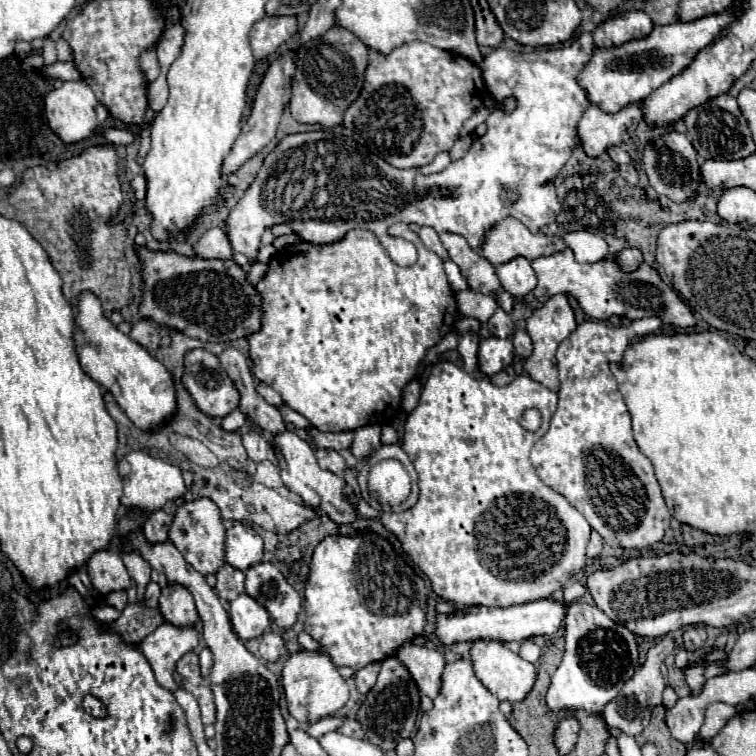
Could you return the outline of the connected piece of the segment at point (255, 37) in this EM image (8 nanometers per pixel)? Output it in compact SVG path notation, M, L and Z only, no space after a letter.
M264 17L250 31L250 47L256 59L266 59L298 31L296 17Z

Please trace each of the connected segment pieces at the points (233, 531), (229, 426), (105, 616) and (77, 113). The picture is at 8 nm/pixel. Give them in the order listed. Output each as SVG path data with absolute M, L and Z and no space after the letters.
M234 523L226 531L226 561L246 571L262 561L262 537L248 523Z
M234 409L230 415L222 419L222 427L226 431L238 431L240 427L244 427L244 423L246 423L246 413L242 409Z
M104 605L104 607L98 607L92 611L92 617L102 623L114 623L114 619L118 619L118 615L120 615L120 611L114 609L112 605Z
M66 81L62 87L46 95L46 119L50 129L64 143L78 143L96 127L96 97L90 85L80 81Z

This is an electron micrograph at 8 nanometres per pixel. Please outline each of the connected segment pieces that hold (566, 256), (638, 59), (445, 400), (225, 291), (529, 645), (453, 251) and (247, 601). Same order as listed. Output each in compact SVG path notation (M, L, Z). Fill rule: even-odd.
M564 249L550 257L540 257L532 261L532 267L538 277L538 285L532 293L526 295L526 303L530 307L540 307L548 301L548 297L556 293L574 295L584 309L586 315L592 319L608 319L612 315L628 317L628 319L644 319L644 317L658 317L662 325L688 329L696 325L696 319L688 305L682 301L680 293L666 283L658 271L646 263L640 265L634 273L620 273L614 261L598 261L598 263L578 263L570 249Z
M734 1L732 7L722 13L706 15L690 23L676 21L672 25L654 27L654 31L648 37L628 41L622 47L596 47L592 59L582 67L578 75L578 85L586 91L588 101L598 103L598 107L602 107L602 111L606 113L618 113L622 107L630 103L642 103L654 89L670 81L674 75L682 73L694 61L694 55L702 47L708 47L714 41L714 35L718 35L722 27L734 23L734 19L742 15L742 11L742 1Z
M440 361L432 367L430 377L426 379L426 385L422 389L422 397L416 405L416 409L408 415L406 425L404 425L404 439L402 439L402 449L408 453L412 459L416 471L418 471L418 485L420 485L420 497L418 503L408 509L406 513L382 513L380 521L384 527L396 535L396 539L402 543L402 549L410 555L410 559L426 573L430 579L432 591L442 597L444 601L450 601L454 605L486 605L486 607L510 607L510 605L520 605L532 601L532 597L552 597L556 591L564 589L566 581L572 581L576 573L580 573L586 565L586 545L590 541L590 525L584 519L582 513L578 513L560 493L554 489L546 487L538 475L534 465L530 463L530 449L532 445L546 433L546 427L550 425L550 419L556 411L558 405L558 393L550 391L542 383L534 381L530 375L518 375L510 385L498 387L490 383L488 379L478 381L472 379L464 369L450 361ZM526 409L538 409L542 415L542 425L538 431L526 431L520 425L520 417Z
M138 249L142 261L142 283L144 295L140 303L140 315L156 321L158 325L172 327L188 337L204 343L234 341L250 337L262 327L262 297L256 287L248 281L242 267L228 259L196 259L184 257L174 251L150 251Z
M528 639L528 641L522 643L522 647L520 647L520 657L522 659L526 659L530 663L536 663L540 659L540 655L542 655L542 651L540 651L540 647L534 641Z
M442 233L440 239L442 239L442 245L446 247L450 259L460 267L462 275L466 277L470 289L474 289L476 293L484 293L484 295L496 295L500 307L510 313L512 305L514 305L514 297L508 295L500 287L500 281L498 281L498 275L494 271L494 265L488 263L482 255L474 253L468 247L466 239L460 237L460 235Z
M242 593L230 603L230 621L240 639L254 639L270 625L270 615L256 599Z

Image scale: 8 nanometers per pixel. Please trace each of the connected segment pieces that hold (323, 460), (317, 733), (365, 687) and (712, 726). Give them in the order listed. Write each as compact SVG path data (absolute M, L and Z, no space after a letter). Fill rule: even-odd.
M316 449L316 457L318 457L318 463L320 463L322 469L328 469L328 471L332 471L336 475L346 471L346 461L344 461L344 457L338 451Z
M328 717L328 719L322 719L322 721L318 721L316 725L314 725L314 737L318 739L318 737L322 737L324 733L328 733L328 731L336 731L338 727L340 727L340 723L342 723L342 719L338 719L338 717ZM332 723L334 723L334 727L332 727Z
M370 663L364 669L360 669L360 671L354 673L354 681L356 681L358 693L364 695L364 693L368 693L374 687L376 677L378 677L378 671L380 671L380 663Z
M712 703L706 709L706 721L700 729L700 737L704 741L710 741L722 727L724 723L736 715L736 707L730 707L728 703Z

